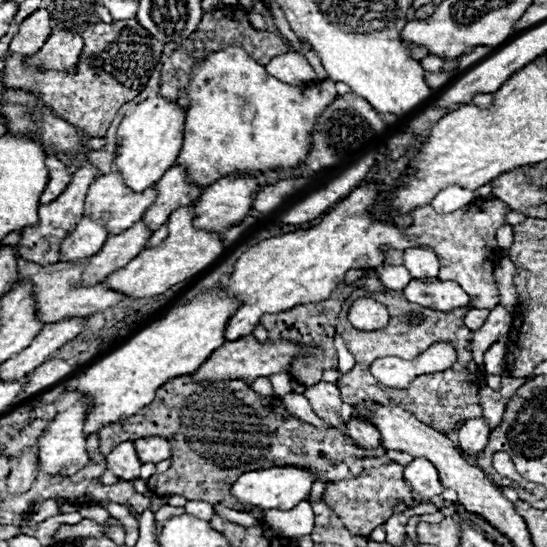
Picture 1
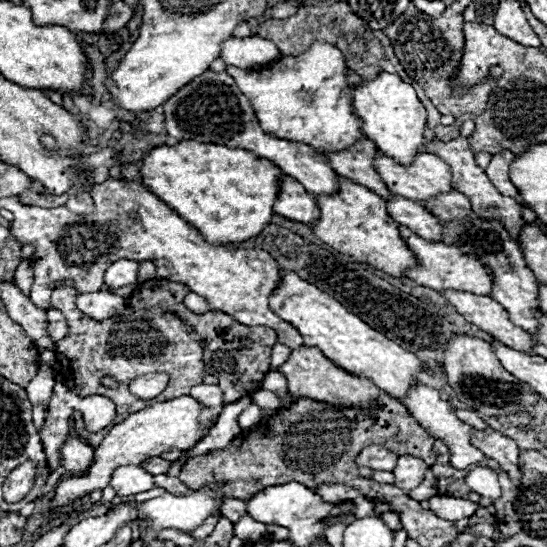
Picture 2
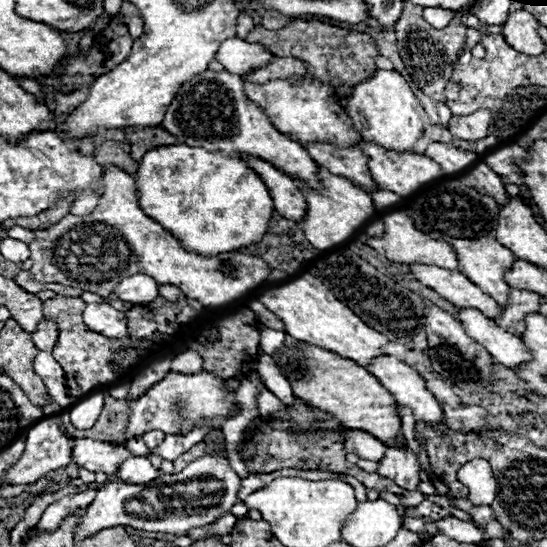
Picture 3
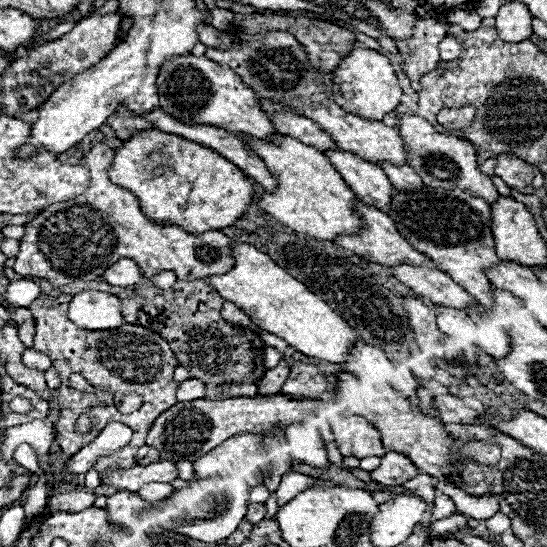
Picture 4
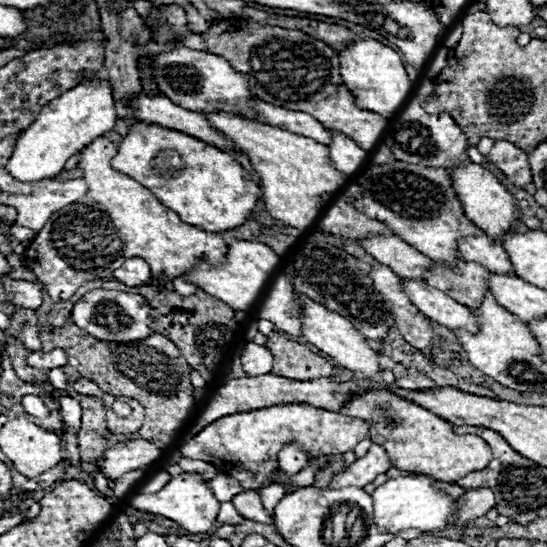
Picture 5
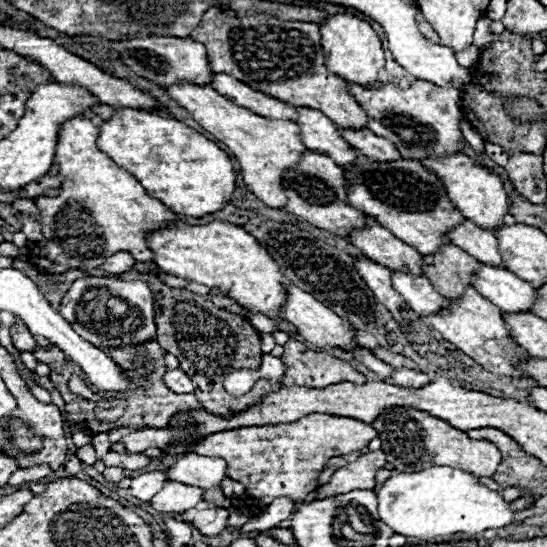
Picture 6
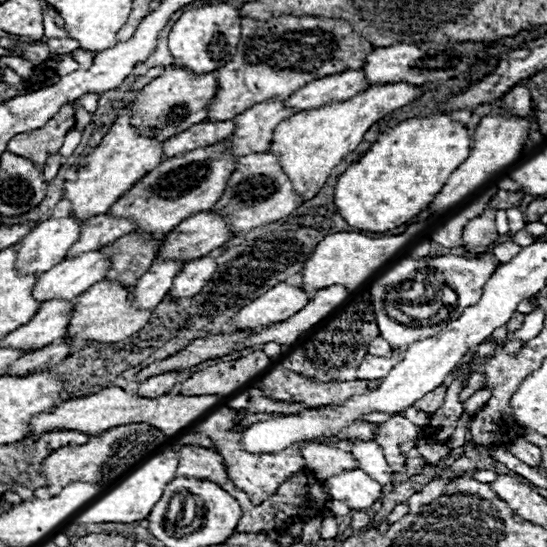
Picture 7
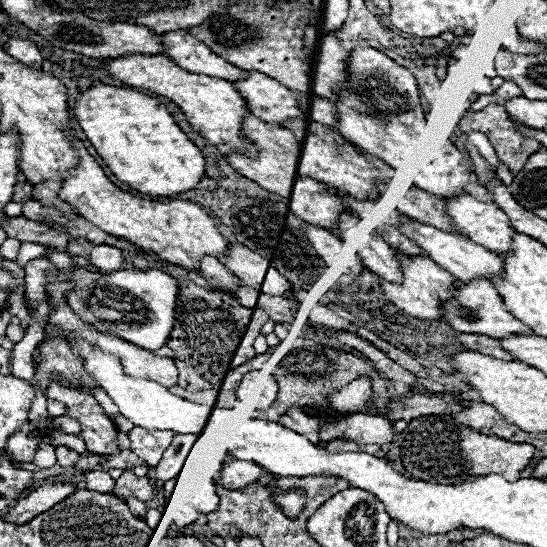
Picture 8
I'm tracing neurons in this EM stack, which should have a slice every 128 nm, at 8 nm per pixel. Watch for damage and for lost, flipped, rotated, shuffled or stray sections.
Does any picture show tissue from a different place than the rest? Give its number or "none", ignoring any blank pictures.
none

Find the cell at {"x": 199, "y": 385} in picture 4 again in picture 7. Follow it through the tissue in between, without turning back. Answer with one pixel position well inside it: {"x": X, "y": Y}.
{"x": 372, "y": 368}

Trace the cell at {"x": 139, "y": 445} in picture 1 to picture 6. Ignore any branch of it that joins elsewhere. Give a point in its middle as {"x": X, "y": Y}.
{"x": 273, "y": 461}

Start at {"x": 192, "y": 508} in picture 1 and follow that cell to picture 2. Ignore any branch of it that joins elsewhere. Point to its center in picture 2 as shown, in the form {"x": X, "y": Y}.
{"x": 335, "y": 537}

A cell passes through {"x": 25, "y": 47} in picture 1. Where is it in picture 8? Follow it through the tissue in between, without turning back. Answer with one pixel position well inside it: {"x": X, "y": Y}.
{"x": 536, "y": 20}

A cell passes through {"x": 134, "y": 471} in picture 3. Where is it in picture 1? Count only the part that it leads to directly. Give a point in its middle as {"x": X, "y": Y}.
{"x": 419, "y": 474}

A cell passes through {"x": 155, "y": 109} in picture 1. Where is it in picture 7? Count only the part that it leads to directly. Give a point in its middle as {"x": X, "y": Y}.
{"x": 203, "y": 38}

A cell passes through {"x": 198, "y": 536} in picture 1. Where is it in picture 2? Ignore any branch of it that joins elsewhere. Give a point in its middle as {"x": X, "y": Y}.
{"x": 367, "y": 539}

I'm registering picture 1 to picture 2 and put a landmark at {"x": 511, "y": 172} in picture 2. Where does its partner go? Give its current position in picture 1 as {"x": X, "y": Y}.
{"x": 40, "y": 180}

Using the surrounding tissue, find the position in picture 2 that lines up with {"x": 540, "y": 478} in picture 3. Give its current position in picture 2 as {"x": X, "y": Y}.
{"x": 544, "y": 484}

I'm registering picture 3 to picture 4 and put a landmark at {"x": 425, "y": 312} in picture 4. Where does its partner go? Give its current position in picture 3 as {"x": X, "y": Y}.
{"x": 422, "y": 299}

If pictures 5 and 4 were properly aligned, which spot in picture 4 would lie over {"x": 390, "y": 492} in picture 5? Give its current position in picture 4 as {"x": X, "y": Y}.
{"x": 399, "y": 494}

